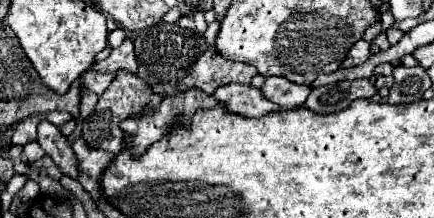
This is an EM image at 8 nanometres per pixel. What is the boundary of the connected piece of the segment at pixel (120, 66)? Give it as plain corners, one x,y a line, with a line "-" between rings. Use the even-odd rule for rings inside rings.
126,38
118,48
112,48
110,56
106,60
94,62
91,69
102,73
116,73
116,70
128,70
128,72
136,72
136,56
132,50
132,40

